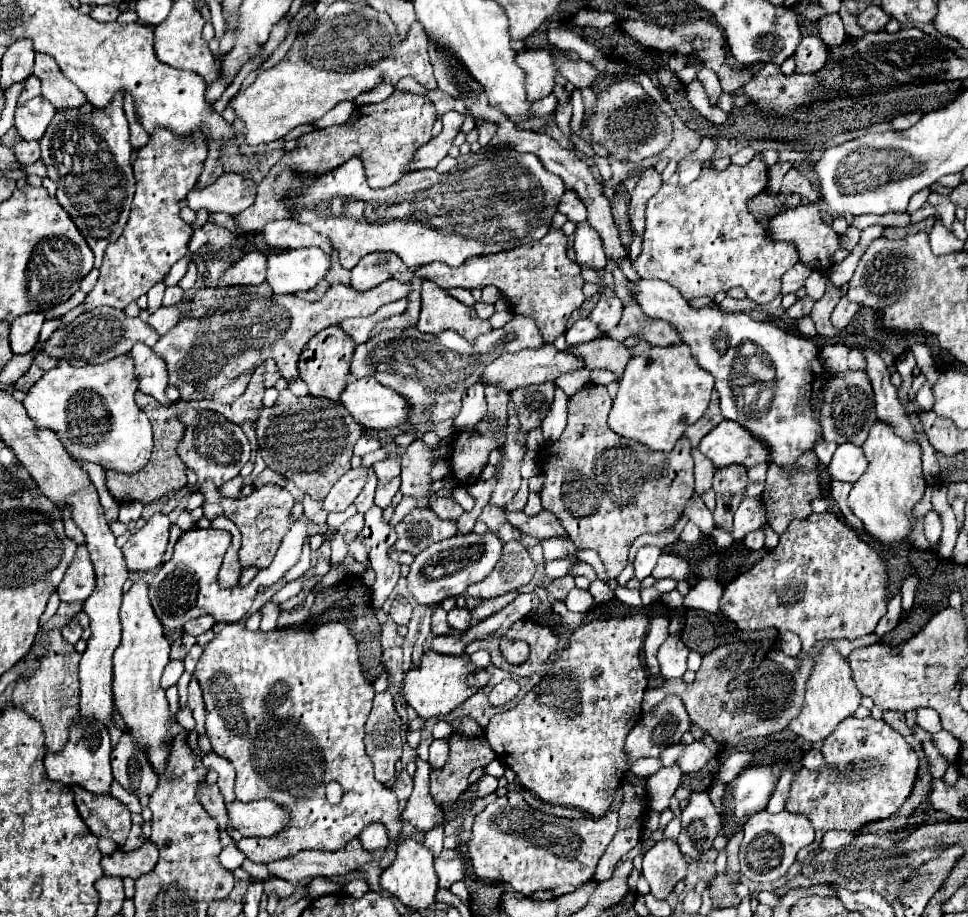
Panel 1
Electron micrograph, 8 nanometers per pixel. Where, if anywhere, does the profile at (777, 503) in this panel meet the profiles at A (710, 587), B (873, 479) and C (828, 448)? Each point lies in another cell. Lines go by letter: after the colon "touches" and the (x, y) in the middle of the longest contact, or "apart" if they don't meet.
A: apart
B: apart
C: touches (817, 457)

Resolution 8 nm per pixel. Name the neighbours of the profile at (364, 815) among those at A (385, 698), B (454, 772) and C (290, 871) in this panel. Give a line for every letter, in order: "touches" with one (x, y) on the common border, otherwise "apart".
A: touches (364, 744)
B: apart
C: touches (314, 850)

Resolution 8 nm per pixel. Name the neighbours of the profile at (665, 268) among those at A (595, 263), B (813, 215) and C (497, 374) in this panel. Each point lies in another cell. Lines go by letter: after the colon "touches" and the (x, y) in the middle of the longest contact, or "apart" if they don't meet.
A: apart
B: touches (783, 241)
C: apart

